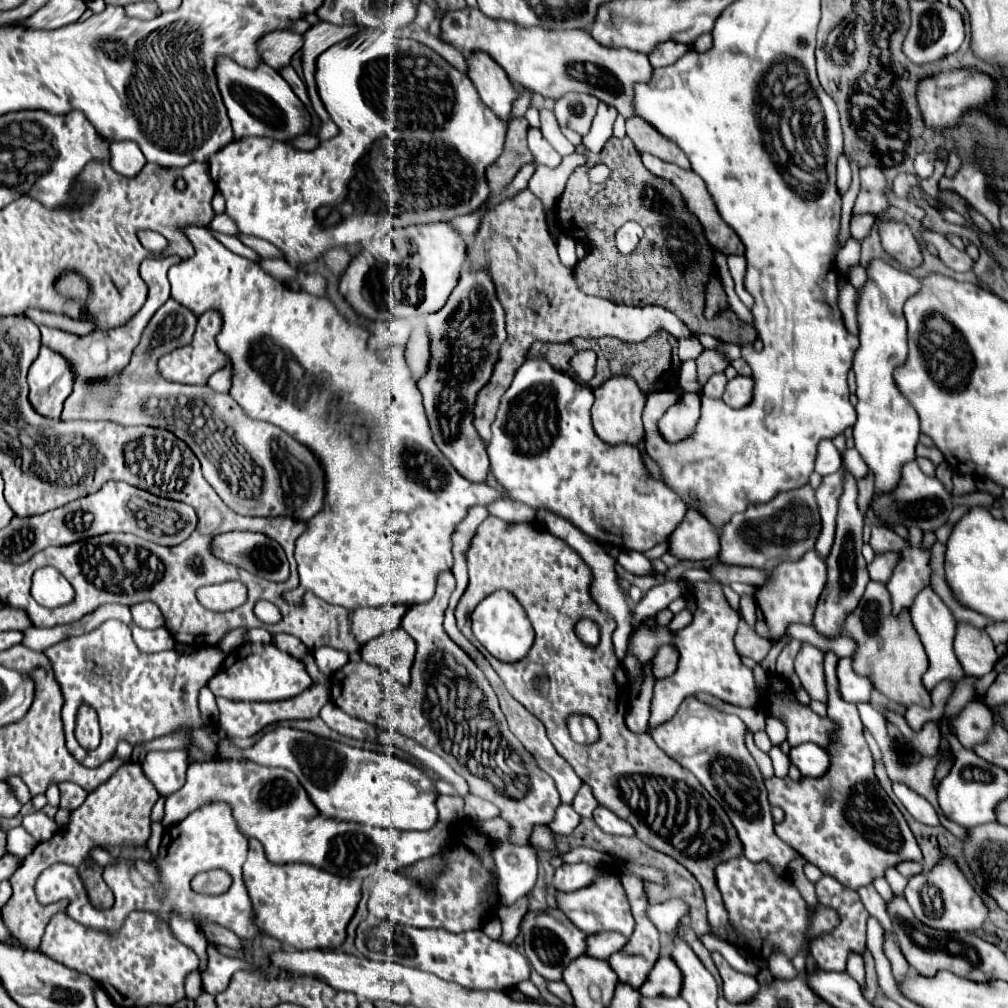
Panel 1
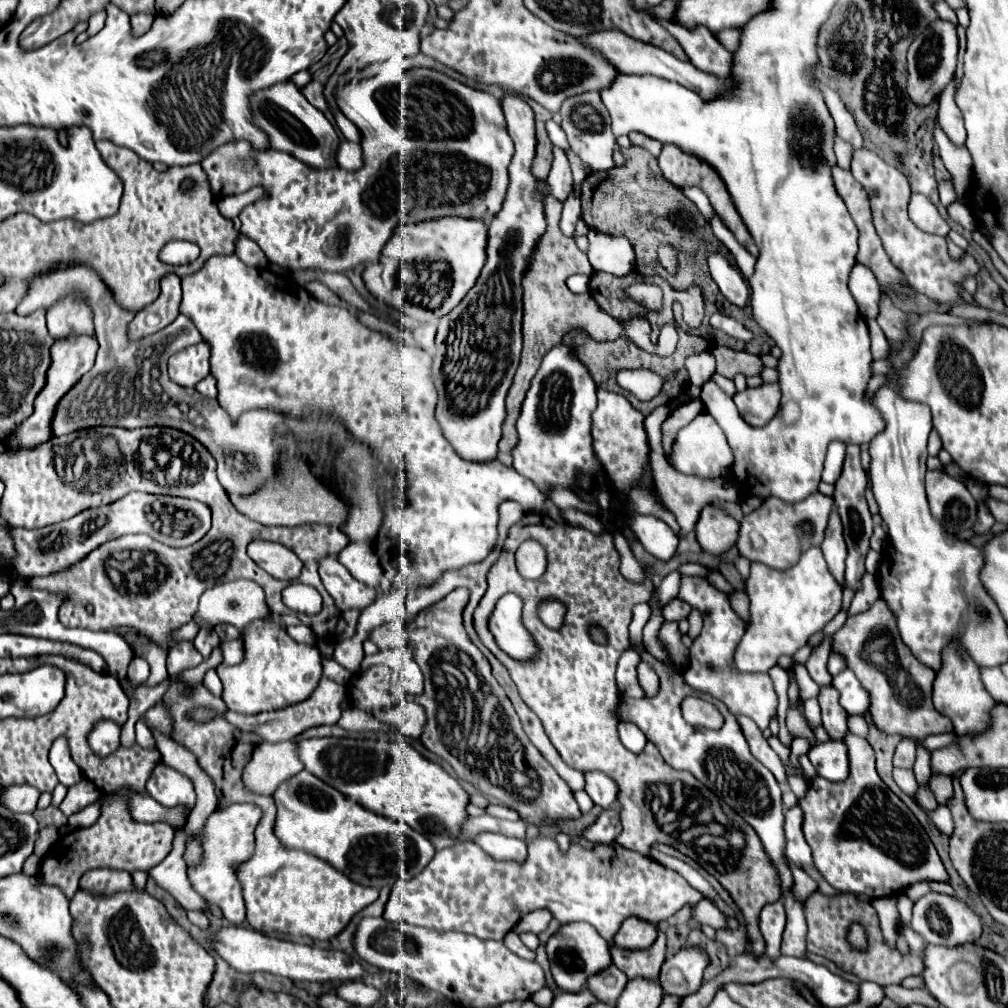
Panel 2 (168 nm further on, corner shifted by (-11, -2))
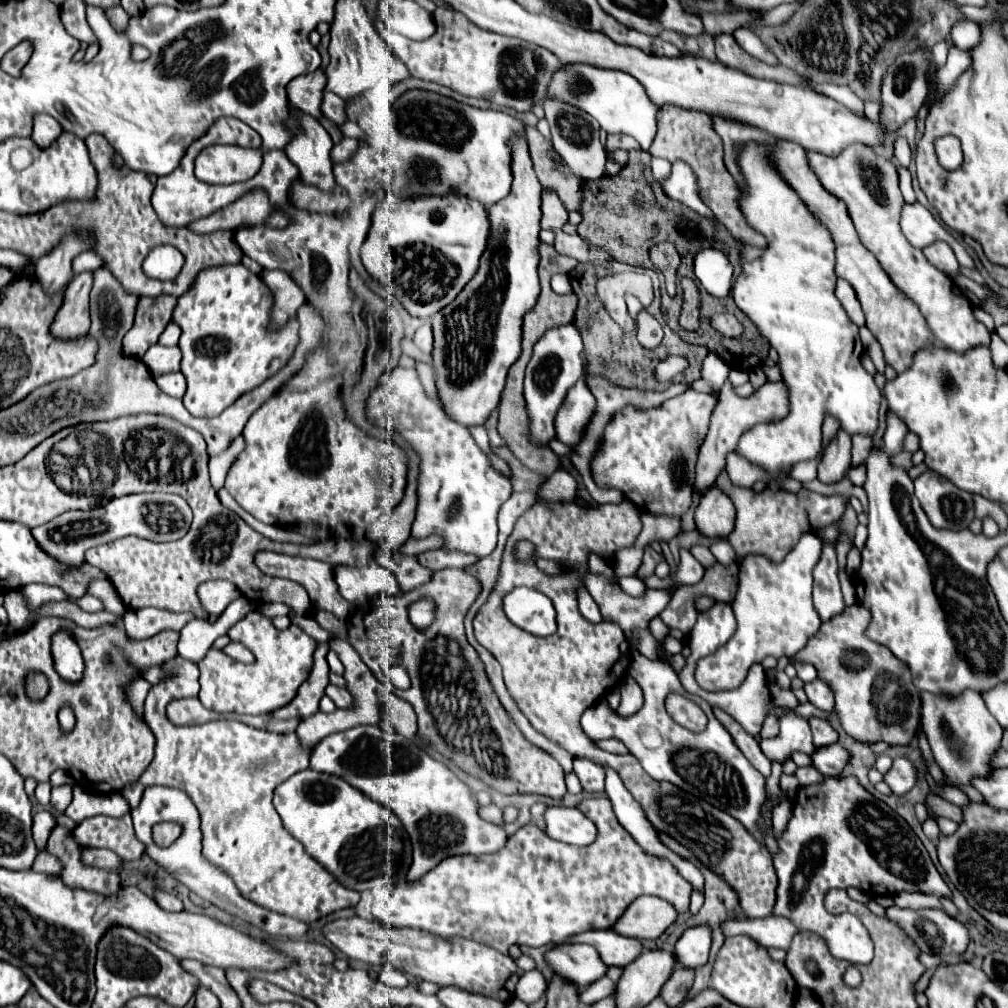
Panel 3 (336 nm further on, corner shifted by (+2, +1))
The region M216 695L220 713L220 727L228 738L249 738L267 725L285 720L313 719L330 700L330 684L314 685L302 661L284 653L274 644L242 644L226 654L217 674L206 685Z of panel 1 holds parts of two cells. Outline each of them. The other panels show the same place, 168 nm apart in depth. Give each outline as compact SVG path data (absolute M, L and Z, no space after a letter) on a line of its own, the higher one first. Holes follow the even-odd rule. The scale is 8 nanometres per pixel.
M242 644L226 654L217 674L207 687L218 697L235 701L282 701L297 697L314 685L302 661L284 653L274 644Z
M330 684L313 685L301 695L290 697L282 701L235 701L225 699L225 697L216 698L220 713L220 727L226 732L228 738L249 738L252 735L262 731L267 725L285 720L295 719L313 719L319 715L321 708L331 700Z

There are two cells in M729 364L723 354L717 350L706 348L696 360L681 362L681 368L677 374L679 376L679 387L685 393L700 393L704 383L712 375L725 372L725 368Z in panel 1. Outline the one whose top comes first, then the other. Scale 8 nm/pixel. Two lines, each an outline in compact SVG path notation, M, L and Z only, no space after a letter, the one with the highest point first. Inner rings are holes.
M706 348L703 354L699 355L696 359L697 383L700 386L704 386L704 383L710 379L712 375L725 372L725 368L727 368L729 364L723 354L720 354L717 350Z
M696 360L681 362L681 368L677 375L679 376L679 387L685 393L700 393L702 391L702 386L696 380Z

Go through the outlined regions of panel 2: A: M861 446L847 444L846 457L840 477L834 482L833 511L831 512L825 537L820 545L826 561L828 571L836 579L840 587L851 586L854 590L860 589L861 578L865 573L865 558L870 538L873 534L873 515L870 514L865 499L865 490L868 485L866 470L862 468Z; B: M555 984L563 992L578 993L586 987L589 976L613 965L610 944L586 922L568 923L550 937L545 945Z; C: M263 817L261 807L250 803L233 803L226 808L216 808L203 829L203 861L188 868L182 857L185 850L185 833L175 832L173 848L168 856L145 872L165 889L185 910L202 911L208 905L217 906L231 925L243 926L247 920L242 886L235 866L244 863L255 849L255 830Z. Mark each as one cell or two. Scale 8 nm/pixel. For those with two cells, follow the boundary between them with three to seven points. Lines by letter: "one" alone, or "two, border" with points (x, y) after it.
A: two, border (834, 506), (841, 523), (842, 536), (847, 550), (844, 562), (845, 584)
B: one
C: two, border (187, 867), (186, 872), (189, 883), (208, 904)

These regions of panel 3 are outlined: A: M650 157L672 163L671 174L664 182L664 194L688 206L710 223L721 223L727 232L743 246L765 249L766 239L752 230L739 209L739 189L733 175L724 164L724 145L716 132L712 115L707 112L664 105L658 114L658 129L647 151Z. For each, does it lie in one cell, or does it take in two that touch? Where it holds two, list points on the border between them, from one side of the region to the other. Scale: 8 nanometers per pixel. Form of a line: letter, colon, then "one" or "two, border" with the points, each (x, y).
A: two, border (672, 163), (682, 160), (690, 168), (695, 176), (700, 199), (712, 211), (718, 222)

